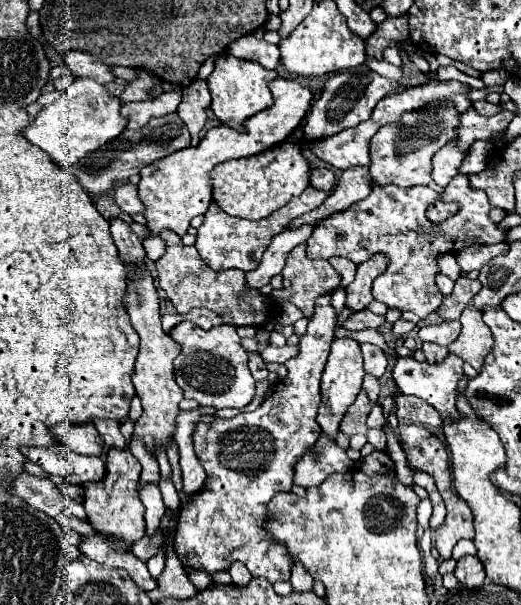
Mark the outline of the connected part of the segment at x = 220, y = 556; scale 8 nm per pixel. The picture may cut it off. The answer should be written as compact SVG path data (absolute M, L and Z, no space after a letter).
M330 296L318 298L308 330L300 338L300 352L286 362L288 374L276 384L272 396L268 396L258 410L238 414L238 430L228 430L224 420L216 416L200 416L192 440L196 456L206 470L206 482L200 492L192 494L192 498L182 504L174 538L174 548L186 570L202 568L214 574L216 570L228 568L232 560L238 560L252 576L266 578L272 584L278 580L288 582L292 560L288 560L280 544L266 536L262 522L270 498L280 490L292 488L294 464L322 434L316 422L322 402L320 376L330 354L334 328L336 318Z

